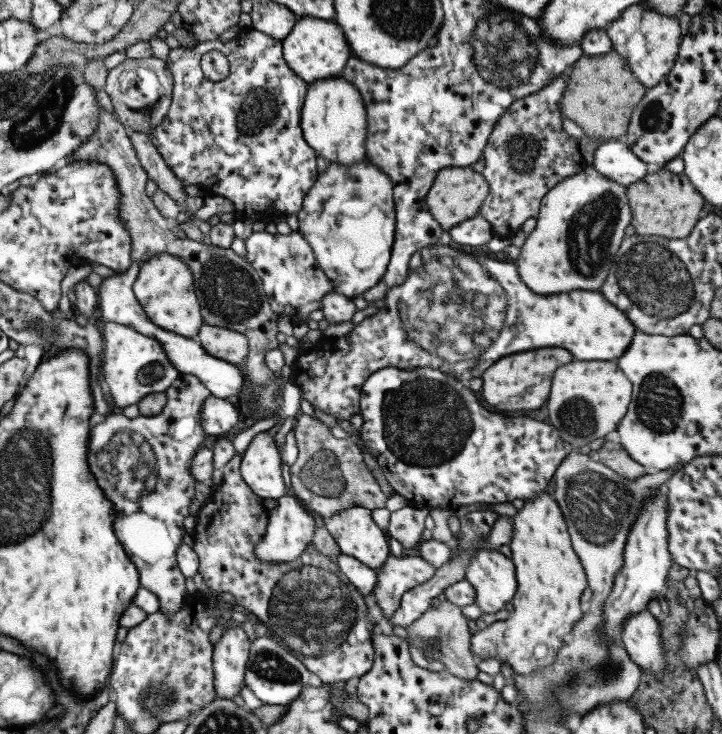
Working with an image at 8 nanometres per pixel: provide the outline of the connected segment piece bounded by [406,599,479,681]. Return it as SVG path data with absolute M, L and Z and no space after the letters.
M446 599L440 603L440 605L429 609L425 609L409 626L406 626L406 630L409 630L409 638L411 642L423 652L426 648L426 642L432 644L430 650L431 664L434 660L441 662L444 669L457 678L463 680L473 680L477 676L477 662L474 660L474 655L470 651L470 636L467 629L467 618L461 614L459 606L451 604Z

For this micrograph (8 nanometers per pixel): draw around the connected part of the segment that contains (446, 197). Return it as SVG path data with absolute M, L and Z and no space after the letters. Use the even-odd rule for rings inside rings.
M451 166L436 173L424 201L433 220L443 231L449 231L455 224L476 215L487 195L488 184L481 174L469 167Z

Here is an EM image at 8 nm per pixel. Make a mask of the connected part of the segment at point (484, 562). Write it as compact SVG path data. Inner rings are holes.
M479 549L465 568L465 578L474 590L474 603L485 614L505 614L516 591L512 560L496 549Z

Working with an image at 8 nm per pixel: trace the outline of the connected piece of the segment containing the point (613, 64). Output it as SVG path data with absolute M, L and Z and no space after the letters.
M613 50L602 55L582 54L572 66L559 103L560 113L579 124L585 136L607 140L621 137L627 130L632 109L643 98L646 89Z

